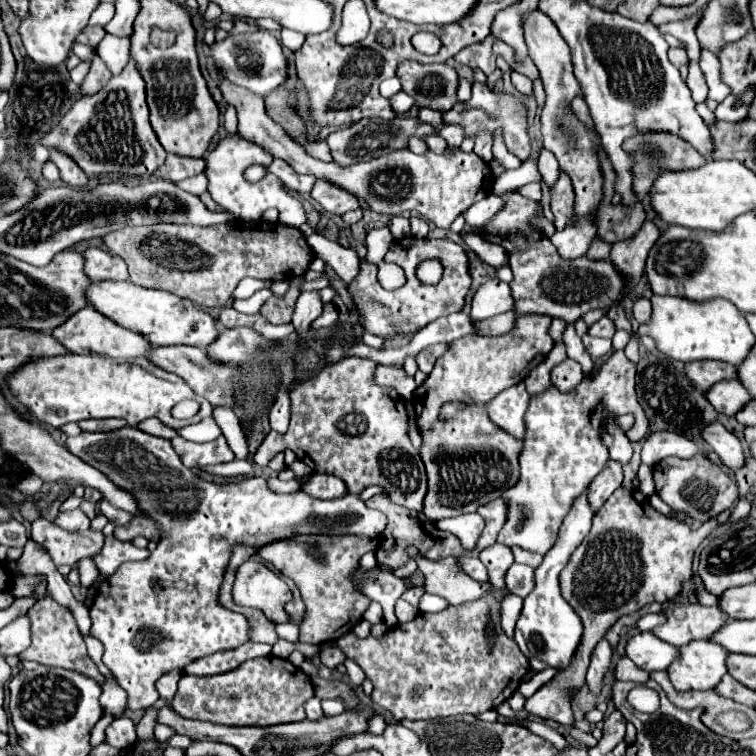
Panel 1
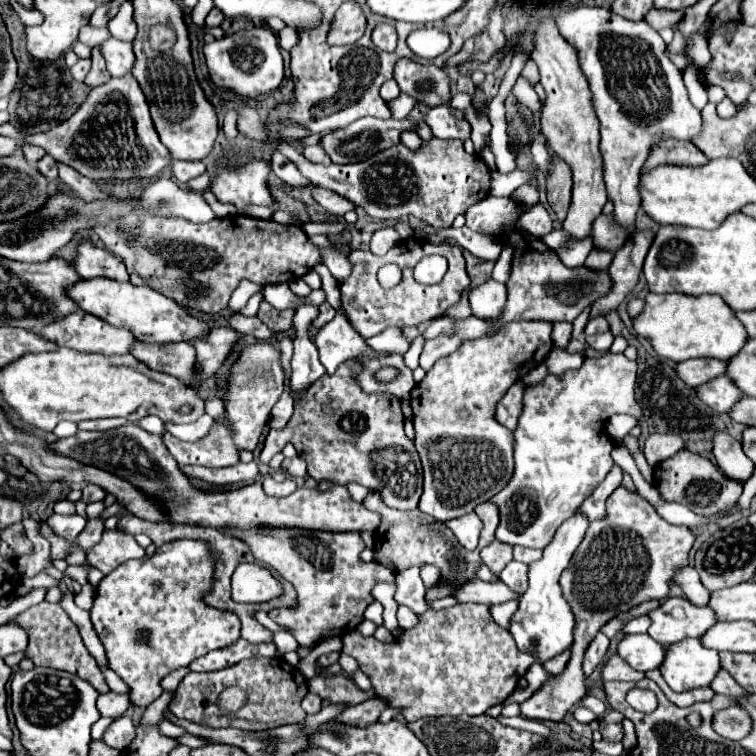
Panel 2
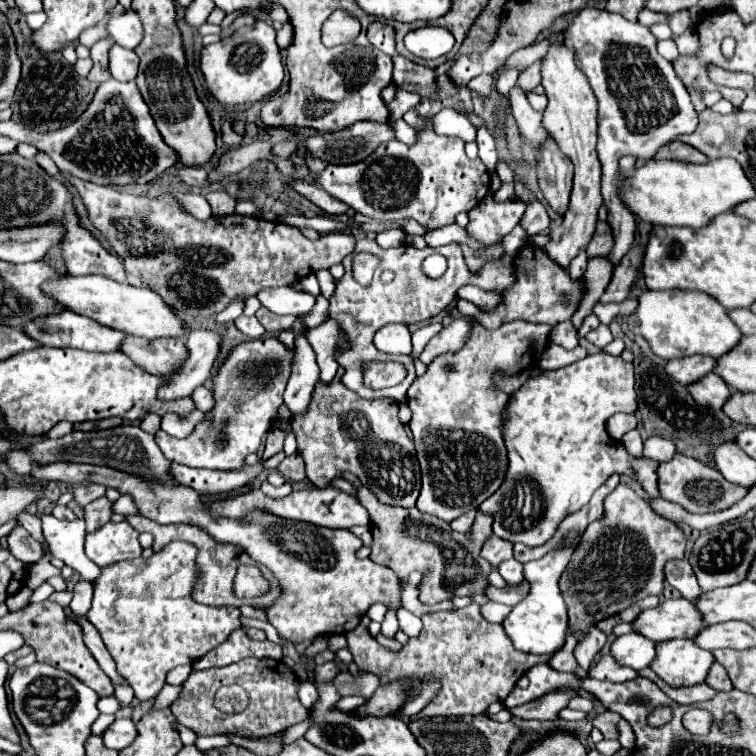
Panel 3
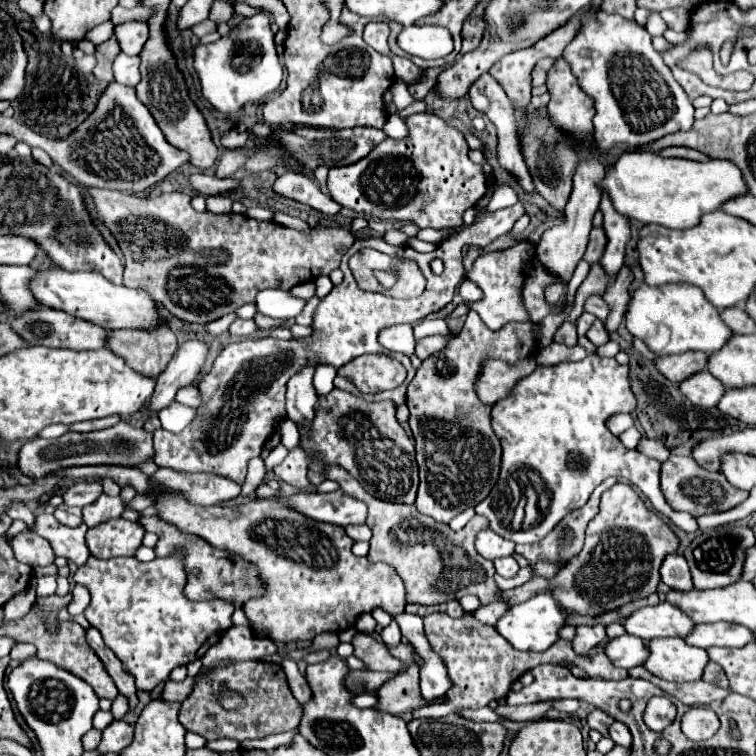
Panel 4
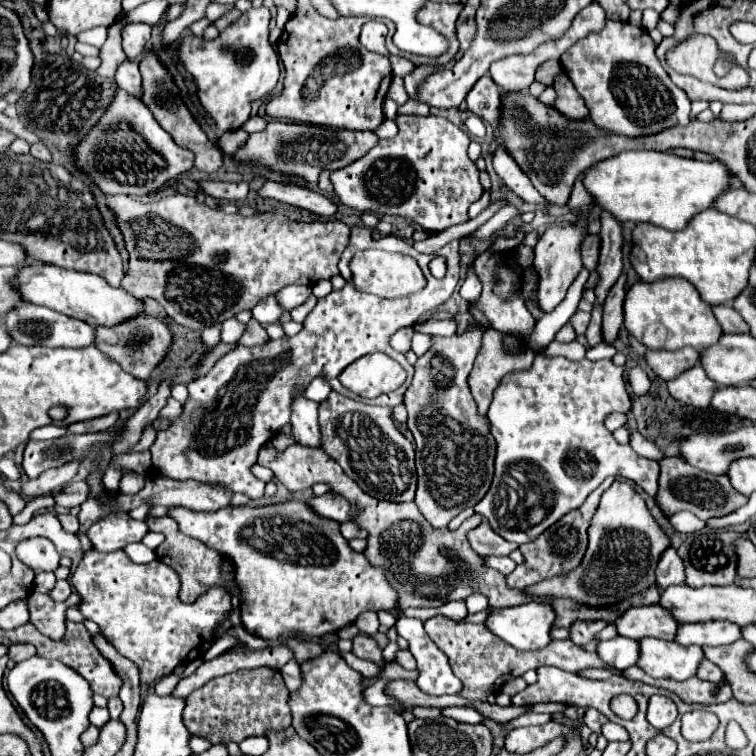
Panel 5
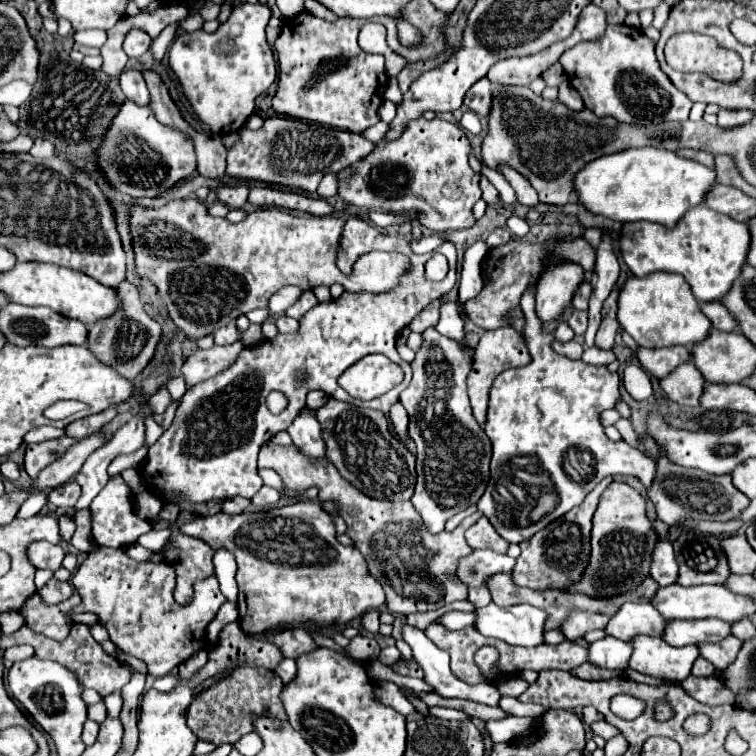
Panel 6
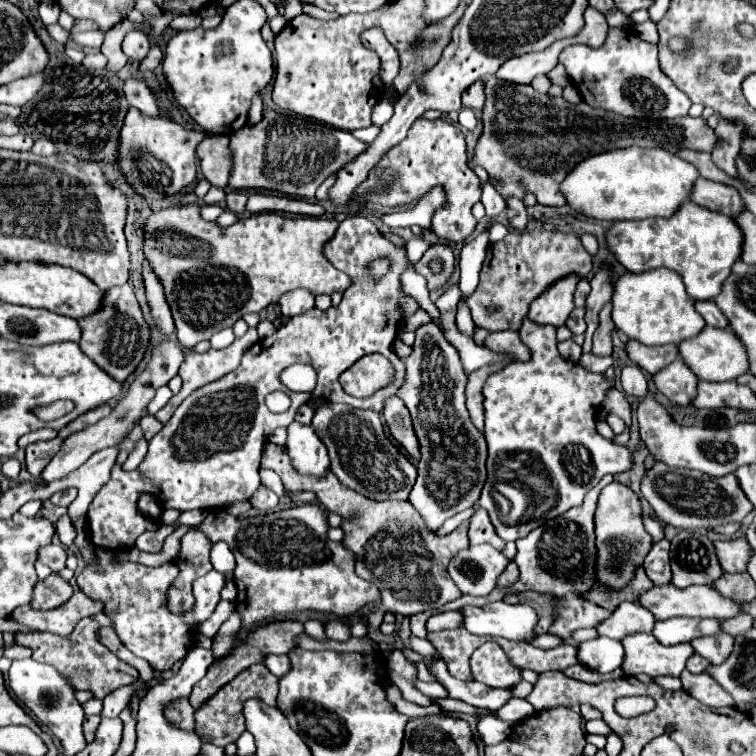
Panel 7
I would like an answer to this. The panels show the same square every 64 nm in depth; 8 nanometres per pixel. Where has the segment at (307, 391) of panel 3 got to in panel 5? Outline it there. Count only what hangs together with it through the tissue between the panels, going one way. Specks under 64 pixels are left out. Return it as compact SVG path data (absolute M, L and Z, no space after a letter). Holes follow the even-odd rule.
M294 392L292 396L292 434L294 442L304 446L320 446L320 426L318 426L318 404L308 400L304 392Z

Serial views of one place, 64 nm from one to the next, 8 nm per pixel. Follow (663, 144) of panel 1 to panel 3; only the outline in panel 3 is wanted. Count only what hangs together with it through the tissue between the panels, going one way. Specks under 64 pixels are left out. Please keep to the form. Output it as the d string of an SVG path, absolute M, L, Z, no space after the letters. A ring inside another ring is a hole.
M670 142L670 144L662 146L654 154L654 160L680 160L680 162L692 162L692 164L708 162L708 158L702 152L698 152L694 146L682 144L682 142Z

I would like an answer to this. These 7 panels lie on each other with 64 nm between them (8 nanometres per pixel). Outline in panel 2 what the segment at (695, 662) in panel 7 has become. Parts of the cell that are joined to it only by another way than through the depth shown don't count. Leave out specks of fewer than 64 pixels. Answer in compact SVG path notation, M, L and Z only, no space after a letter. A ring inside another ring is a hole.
M722 670L716 678L714 678L714 684L710 686L716 694L722 694L722 696L734 696L734 698L744 698L748 696L748 692L736 684L736 680L726 672Z

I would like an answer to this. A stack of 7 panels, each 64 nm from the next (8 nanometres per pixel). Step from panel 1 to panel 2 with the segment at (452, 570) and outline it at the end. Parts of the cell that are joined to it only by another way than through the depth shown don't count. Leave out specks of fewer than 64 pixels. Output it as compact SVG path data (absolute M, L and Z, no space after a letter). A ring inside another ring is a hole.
M426 564L426 566L420 568L420 578L424 580L426 588L434 588L434 586L438 586L442 582L440 570L436 566L430 566L430 564ZM468 580L454 588L452 594L458 602L482 602L482 604L502 604L512 598L518 598L516 592L510 592L504 582L482 582Z

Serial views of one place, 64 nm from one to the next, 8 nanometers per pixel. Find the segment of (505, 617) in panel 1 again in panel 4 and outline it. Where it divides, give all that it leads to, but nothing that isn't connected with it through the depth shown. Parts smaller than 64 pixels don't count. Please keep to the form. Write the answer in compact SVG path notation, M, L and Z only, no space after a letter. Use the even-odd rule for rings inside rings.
M492 602L492 604L488 604L488 606L480 606L474 616L478 616L480 622L496 624L496 622L500 620L500 616L504 616L506 610L508 610L508 606L506 606L504 602Z

